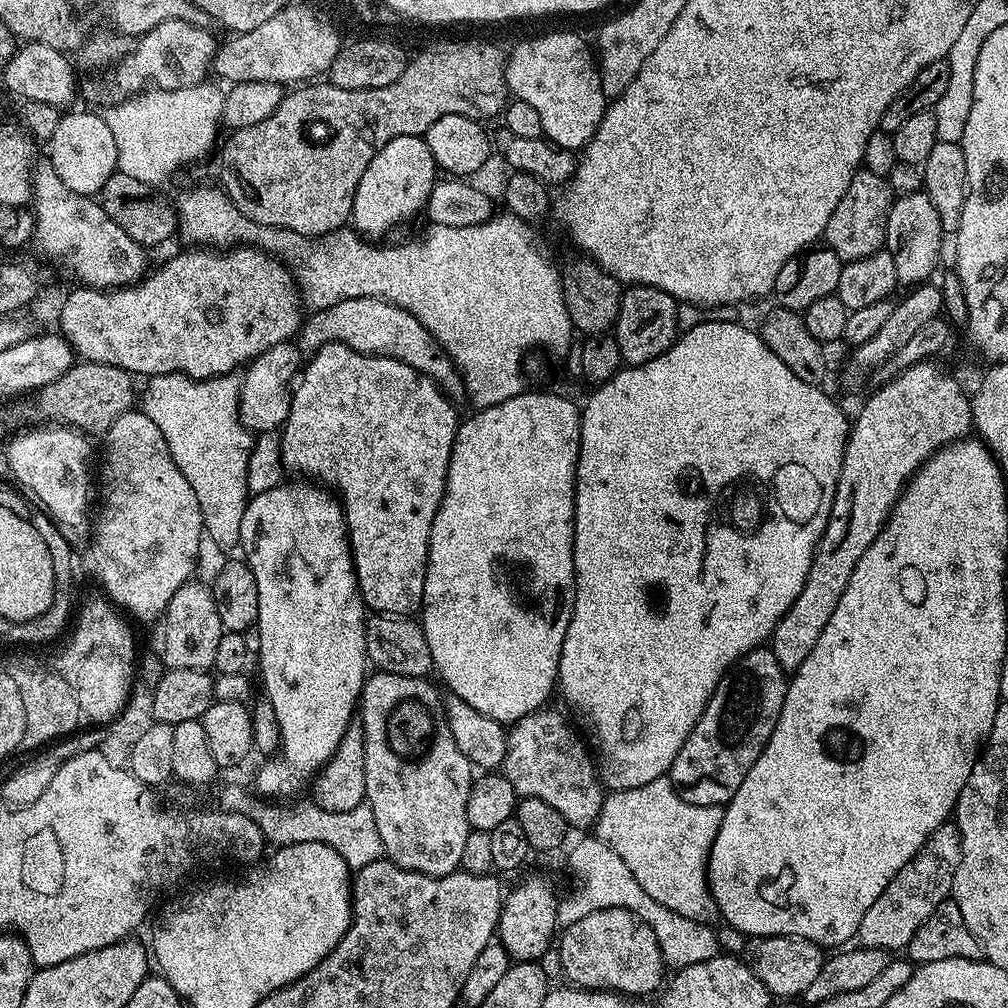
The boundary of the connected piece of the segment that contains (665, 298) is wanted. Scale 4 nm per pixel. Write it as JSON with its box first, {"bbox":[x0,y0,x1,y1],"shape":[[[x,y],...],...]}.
{"bbox":[614,284,681,365],"shape":[[[648,284],[623,289],[614,335],[625,365],[645,364],[672,349],[681,331],[678,326],[679,309],[680,304],[670,294],[651,288]]]}

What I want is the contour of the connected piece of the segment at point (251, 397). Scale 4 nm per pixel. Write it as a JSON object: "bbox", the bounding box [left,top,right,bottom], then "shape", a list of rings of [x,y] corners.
{"bbox":[240,343,302,434],"shape":[[[295,343],[279,344],[247,365],[240,380],[240,422],[253,434],[283,429],[292,405],[294,381],[302,368],[302,353]]]}

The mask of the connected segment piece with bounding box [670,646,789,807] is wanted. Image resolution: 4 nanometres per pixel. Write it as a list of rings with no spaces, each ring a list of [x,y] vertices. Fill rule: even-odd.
[[[768,646],[750,650],[725,672],[706,710],[698,718],[694,730],[690,730],[682,750],[678,750],[678,758],[674,758],[672,763],[670,779],[678,795],[696,806],[718,807],[728,804],[730,798],[738,794],[738,786],[742,786],[742,778],[750,774],[750,766],[758,762],[770,734],[774,734],[778,714],[782,714],[782,702],[786,698],[788,682],[789,677],[784,668],[778,666],[778,658],[774,658],[771,647]]]

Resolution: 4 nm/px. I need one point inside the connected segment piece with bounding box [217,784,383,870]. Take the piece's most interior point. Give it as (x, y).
(353, 834)

